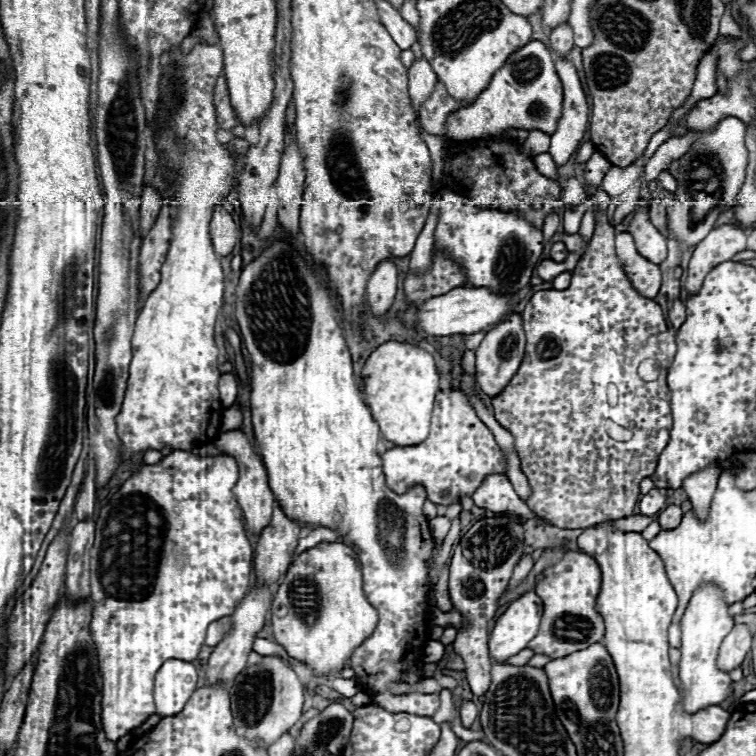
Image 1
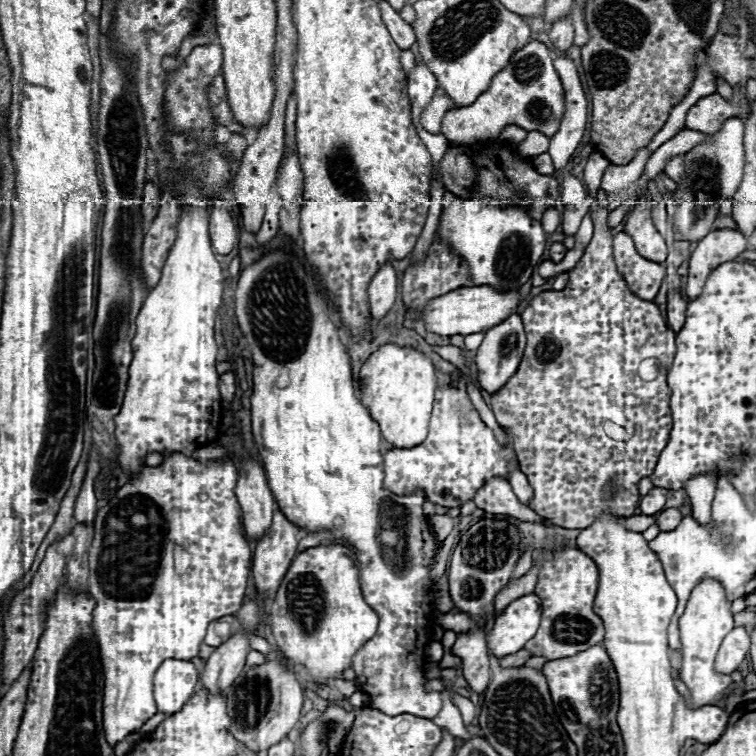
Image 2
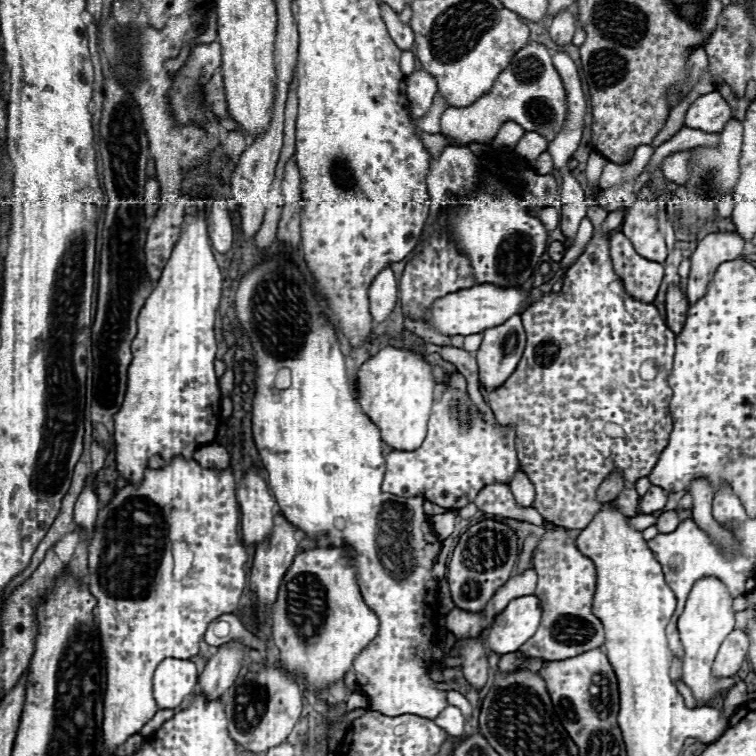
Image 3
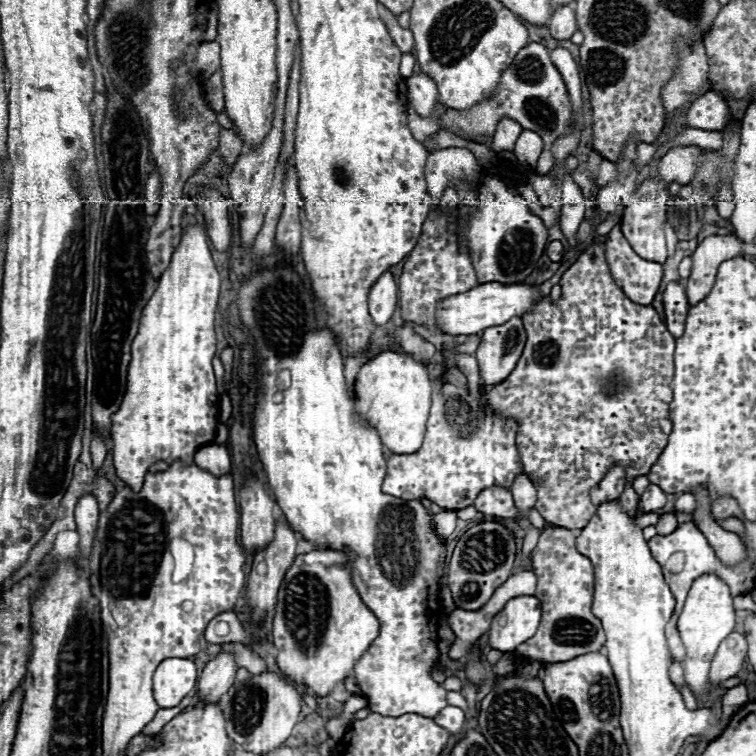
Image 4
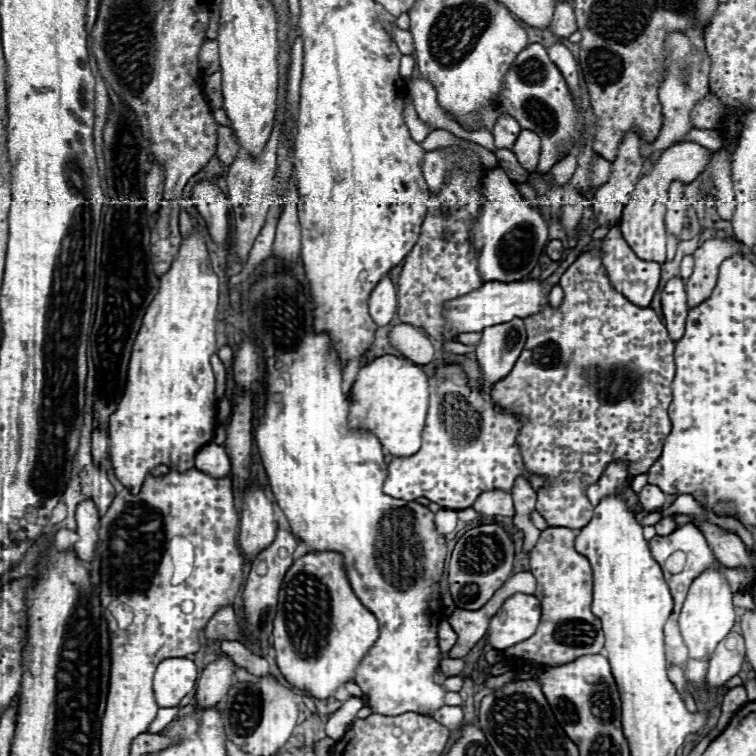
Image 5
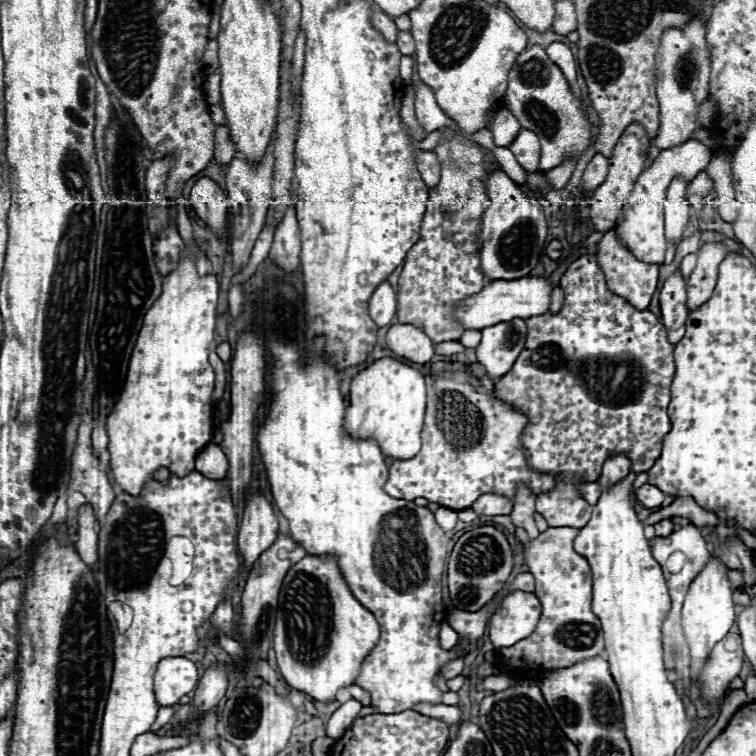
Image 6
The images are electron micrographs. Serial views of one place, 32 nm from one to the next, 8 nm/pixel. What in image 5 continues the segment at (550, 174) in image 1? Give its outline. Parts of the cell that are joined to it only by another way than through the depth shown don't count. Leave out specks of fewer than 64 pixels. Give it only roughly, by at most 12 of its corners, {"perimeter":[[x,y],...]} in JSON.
{"perimeter":[[528,44],[504,90],[478,112],[492,132],[500,114],[536,132],[536,172],[558,164],[558,146],[582,140],[582,122],[542,44]]}

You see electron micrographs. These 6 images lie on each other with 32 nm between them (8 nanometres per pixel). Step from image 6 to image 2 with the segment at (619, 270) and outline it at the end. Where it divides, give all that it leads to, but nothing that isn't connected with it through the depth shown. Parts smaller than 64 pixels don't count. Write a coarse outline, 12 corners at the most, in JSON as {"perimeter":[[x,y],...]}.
{"perimeter":[[614,236],[614,260],[634,294],[656,298],[664,268],[642,258],[632,238]]}

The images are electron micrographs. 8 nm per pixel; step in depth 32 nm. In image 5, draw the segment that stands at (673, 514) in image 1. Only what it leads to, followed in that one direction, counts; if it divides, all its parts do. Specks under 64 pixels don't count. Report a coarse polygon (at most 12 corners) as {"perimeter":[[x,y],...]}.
{"perimeter":[[664,516],[654,528],[656,534],[676,530],[674,516]]}

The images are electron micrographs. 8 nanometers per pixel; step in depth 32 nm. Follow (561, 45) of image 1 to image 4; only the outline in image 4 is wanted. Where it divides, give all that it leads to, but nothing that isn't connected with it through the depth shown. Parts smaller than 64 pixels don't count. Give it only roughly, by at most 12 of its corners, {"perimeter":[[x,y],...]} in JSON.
{"perimeter":[[572,6],[552,14],[548,28],[558,42],[578,30]]}

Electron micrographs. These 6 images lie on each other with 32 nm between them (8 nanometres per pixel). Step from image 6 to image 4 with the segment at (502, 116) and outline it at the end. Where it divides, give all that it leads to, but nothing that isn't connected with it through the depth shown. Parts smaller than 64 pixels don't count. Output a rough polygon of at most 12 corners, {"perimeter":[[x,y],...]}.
{"perimeter":[[504,118],[492,138],[492,150],[512,150],[522,134],[518,122]]}

